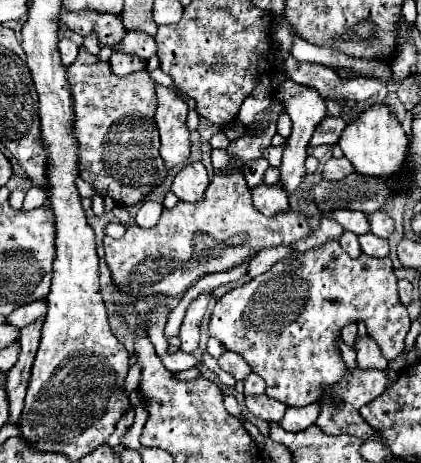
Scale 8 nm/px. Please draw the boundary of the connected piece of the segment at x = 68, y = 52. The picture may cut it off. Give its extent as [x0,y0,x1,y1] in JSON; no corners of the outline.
[59,38,79,66]

